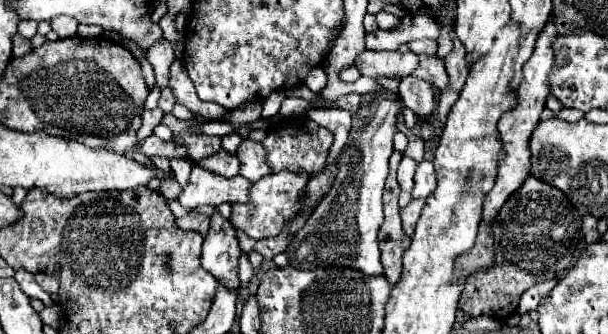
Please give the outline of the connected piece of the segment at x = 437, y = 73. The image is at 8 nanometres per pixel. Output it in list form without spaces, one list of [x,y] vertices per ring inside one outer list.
[[[419,54],[419,70],[415,70],[417,78],[423,78],[425,82],[433,84],[435,88],[443,90],[447,86],[447,72],[445,72],[445,64],[441,60],[437,60],[435,56],[423,56]]]

